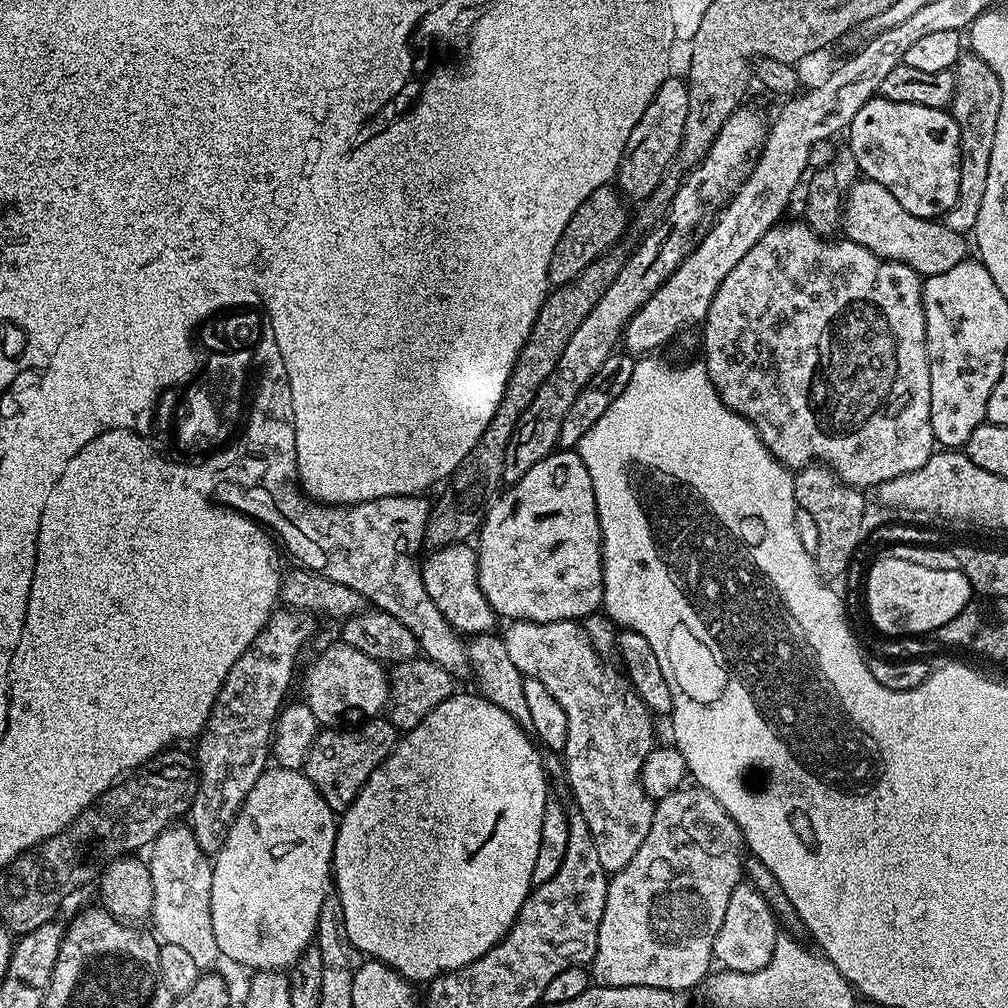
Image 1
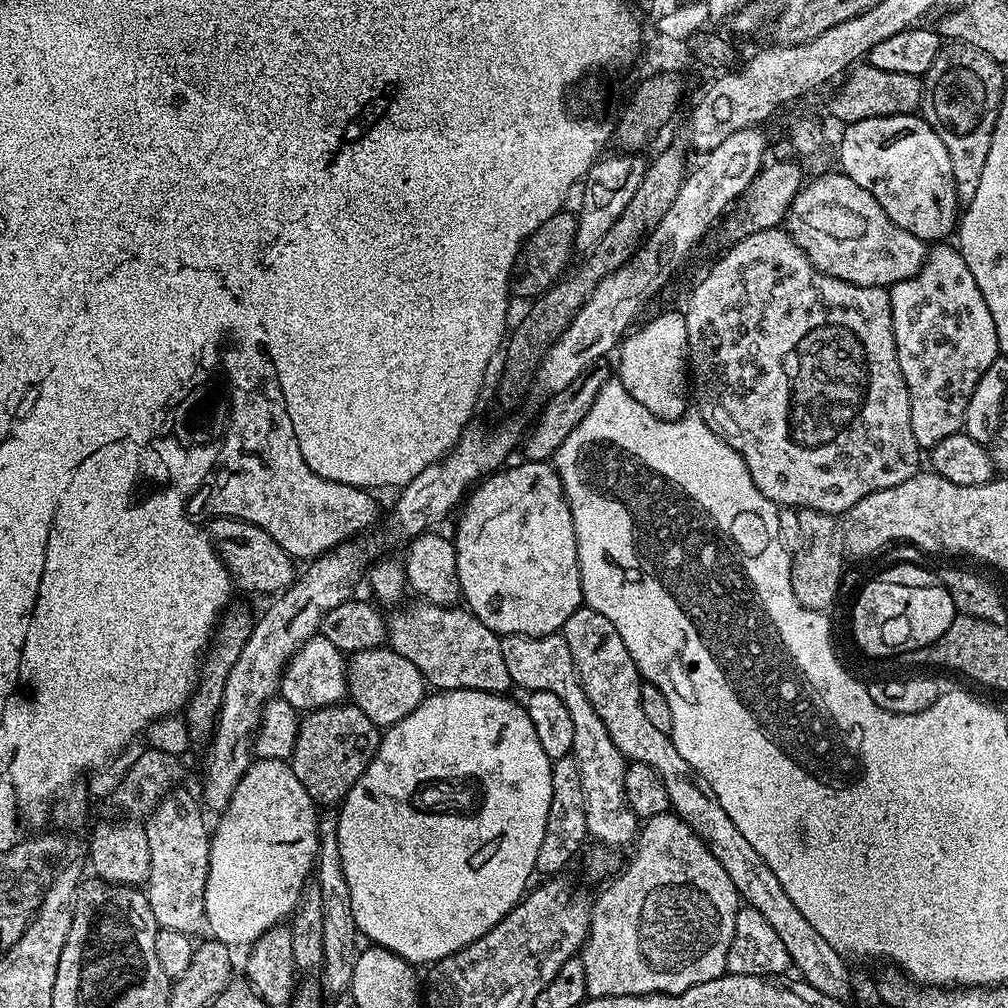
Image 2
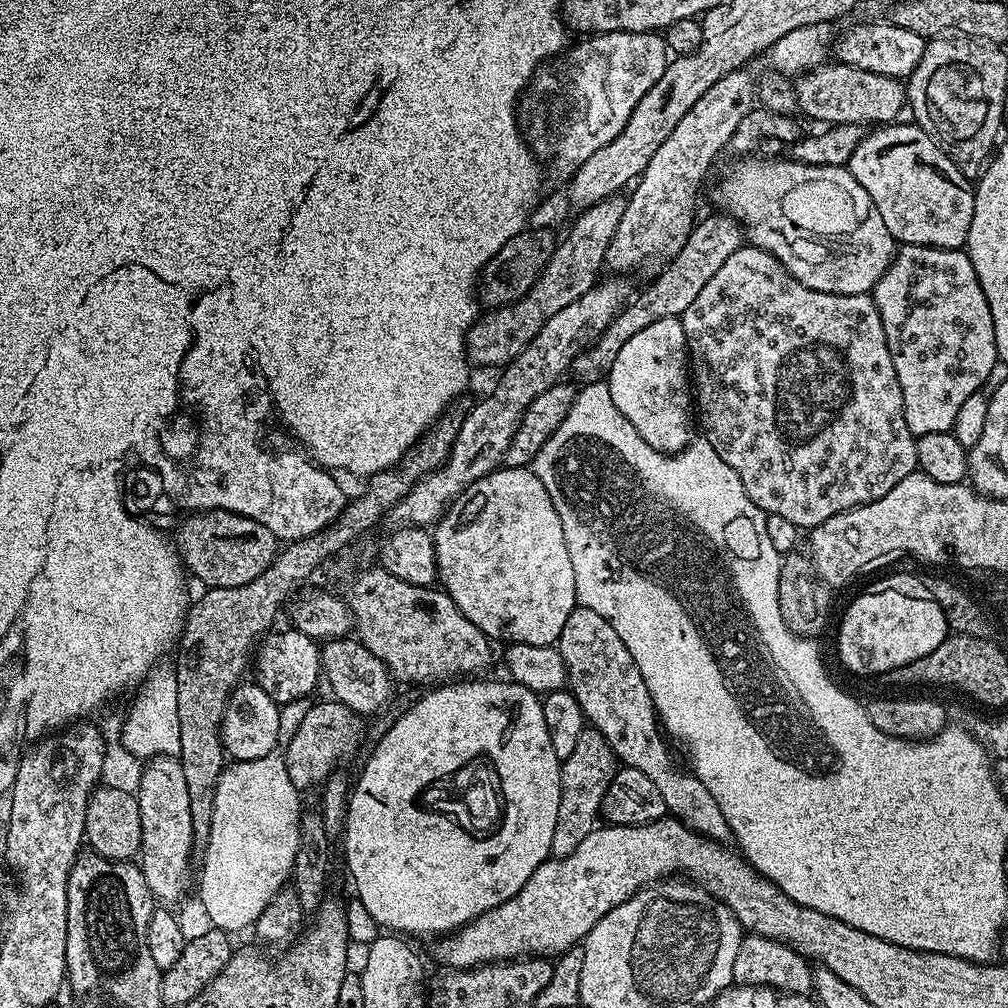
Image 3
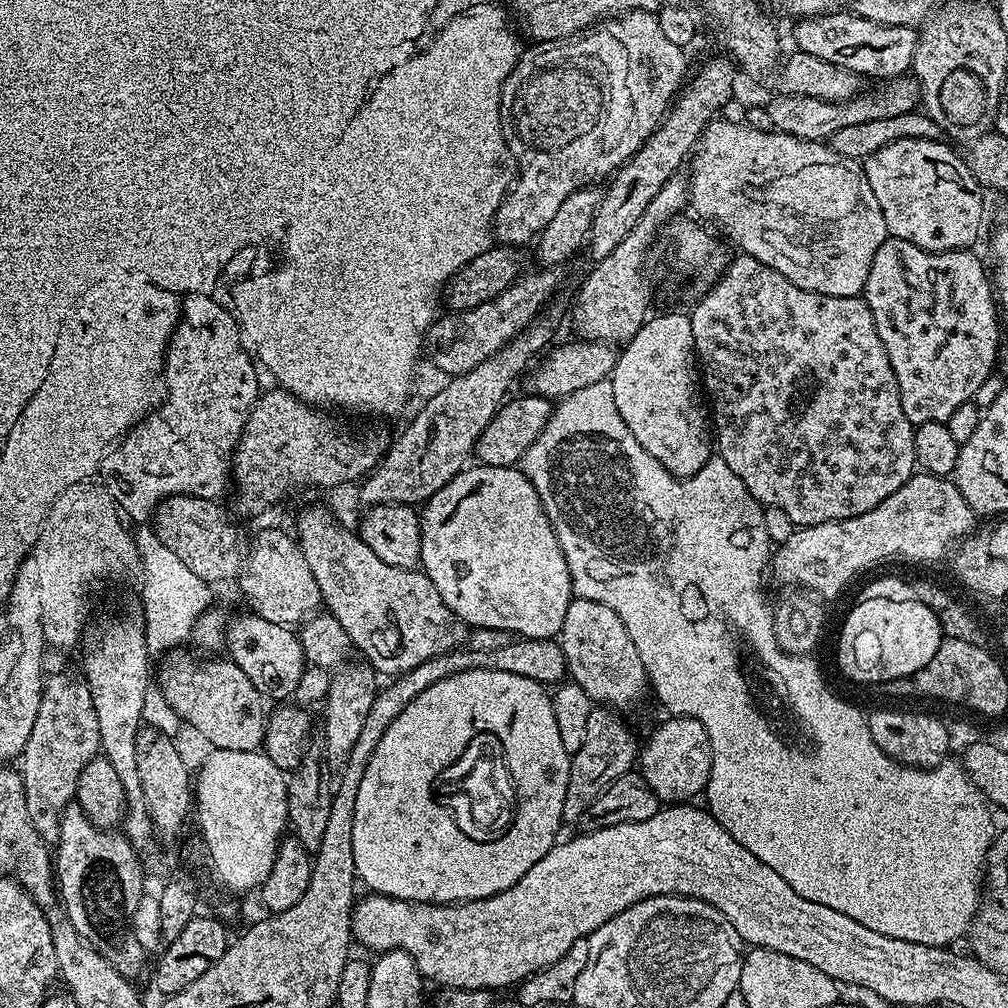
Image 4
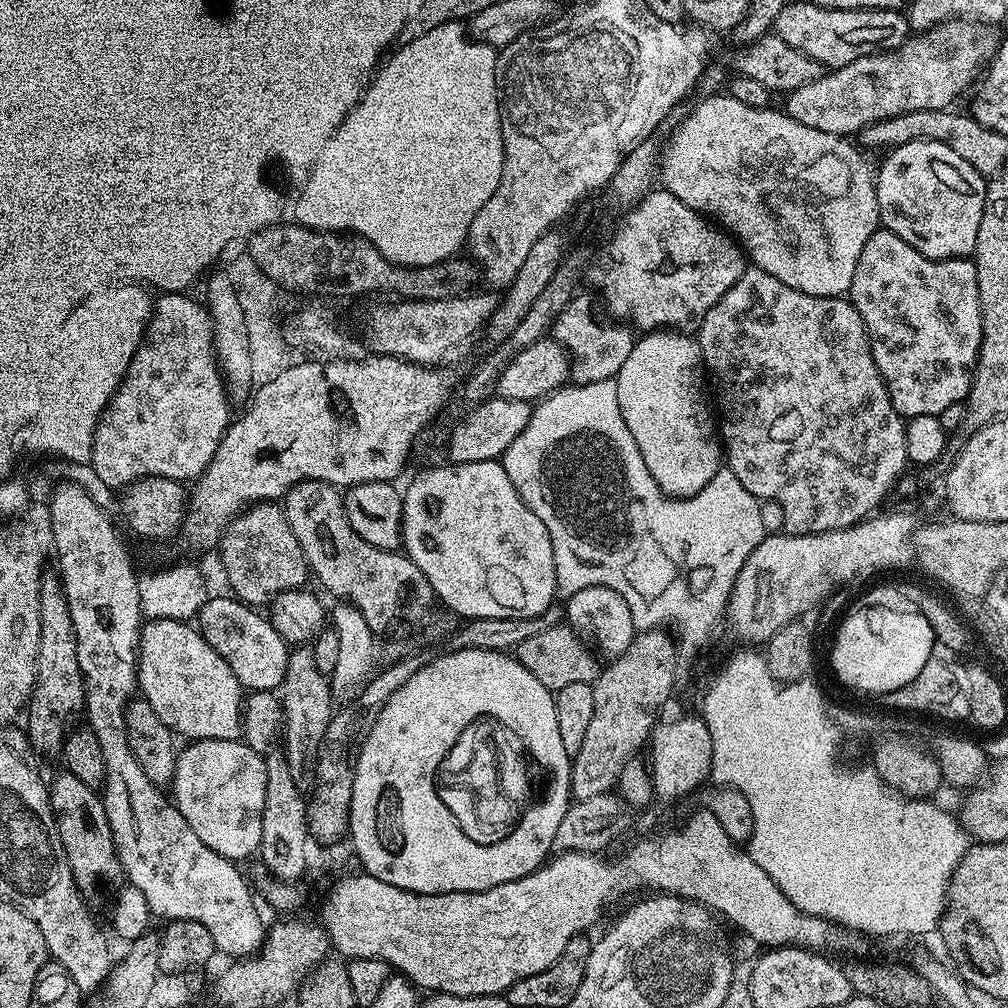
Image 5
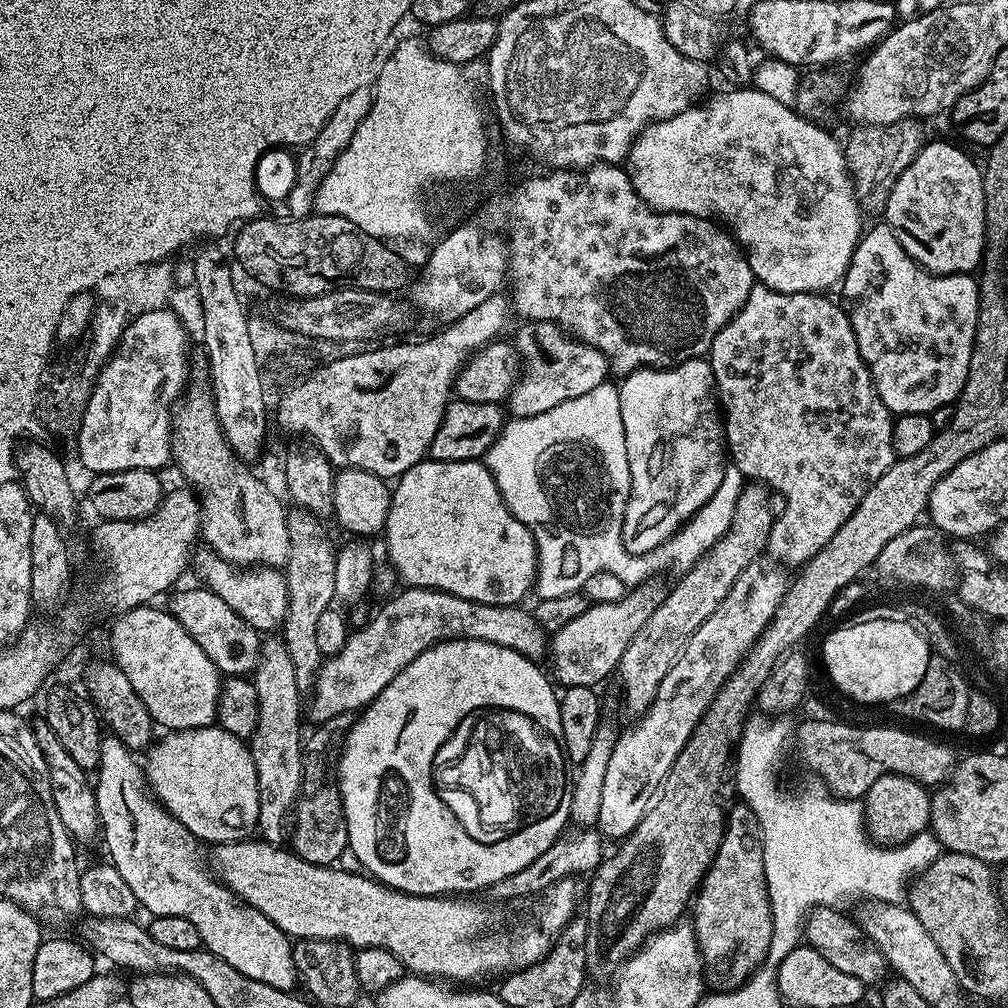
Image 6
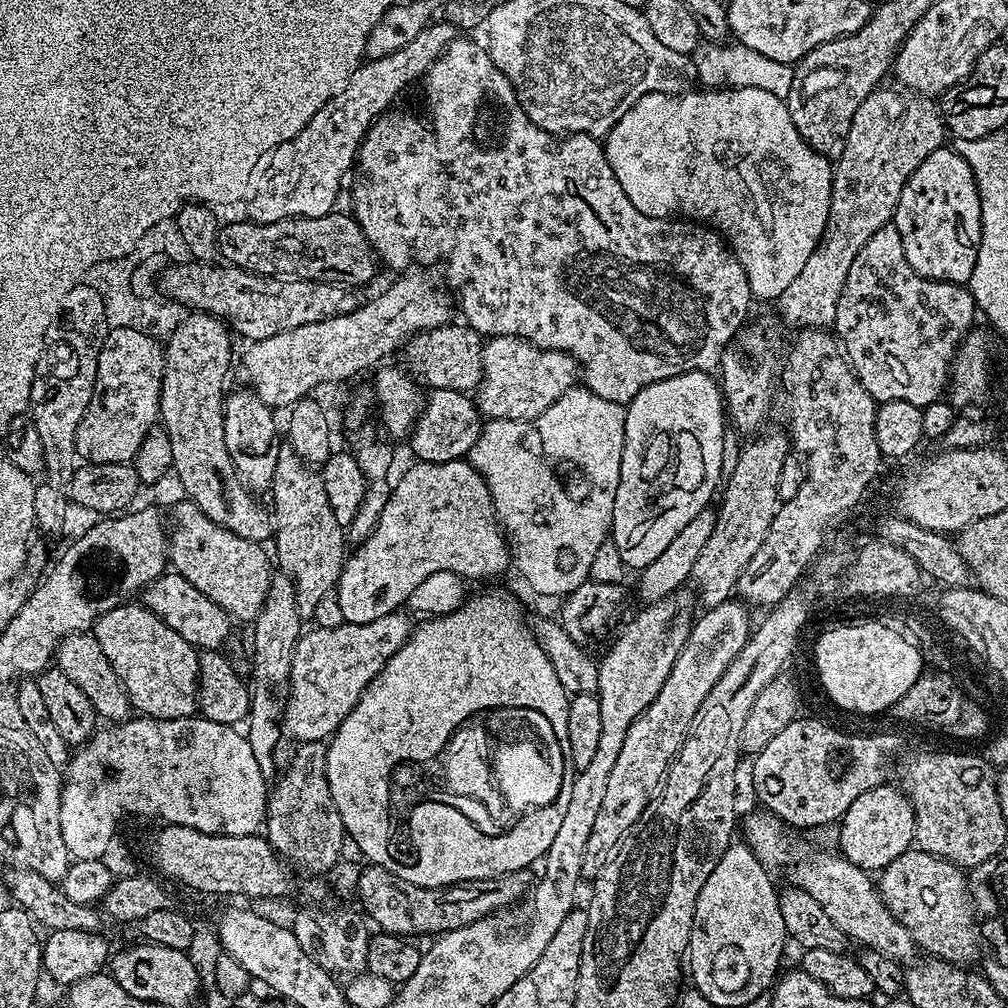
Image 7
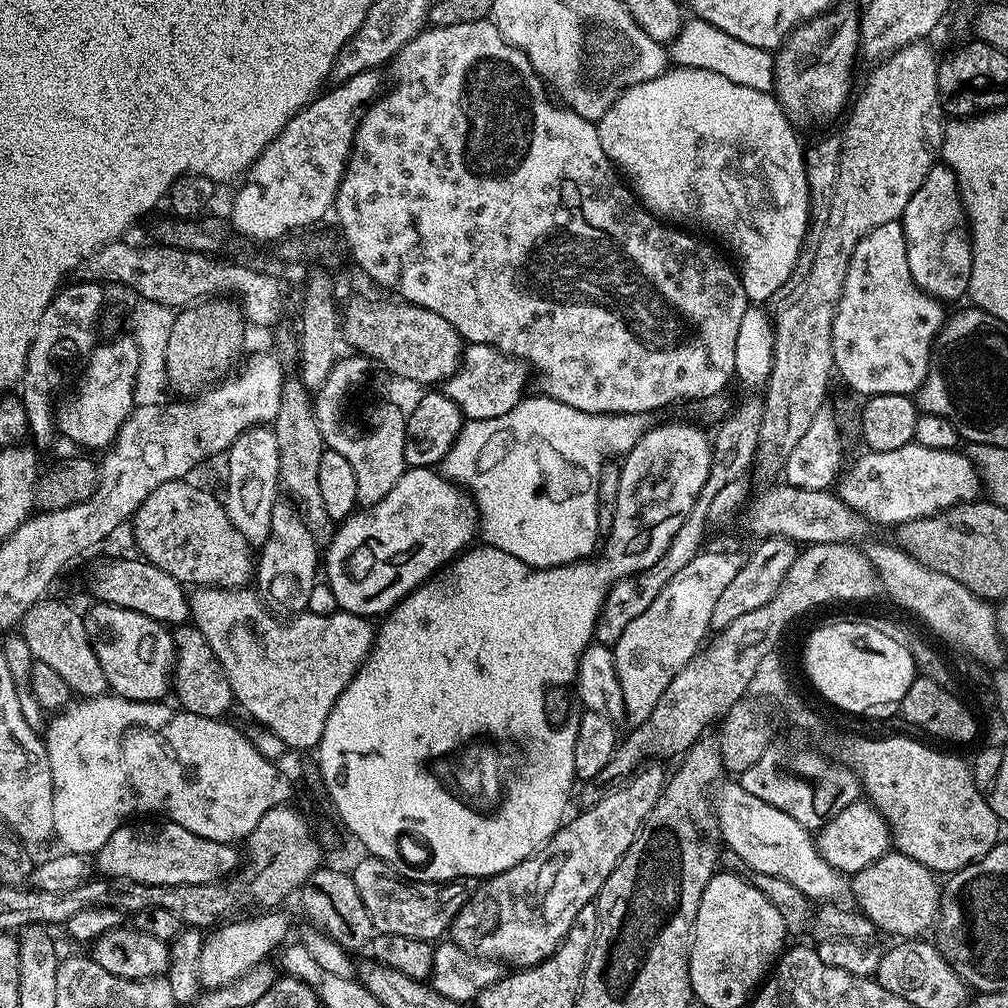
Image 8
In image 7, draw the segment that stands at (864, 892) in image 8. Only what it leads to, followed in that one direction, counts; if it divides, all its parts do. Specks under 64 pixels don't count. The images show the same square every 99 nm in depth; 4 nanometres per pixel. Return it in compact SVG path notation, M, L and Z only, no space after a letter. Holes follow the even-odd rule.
M909 850L898 854L890 866L882 869L878 887L886 910L906 926L921 953L961 966L975 965L972 963L981 959L982 941L968 895L965 869L929 852Z

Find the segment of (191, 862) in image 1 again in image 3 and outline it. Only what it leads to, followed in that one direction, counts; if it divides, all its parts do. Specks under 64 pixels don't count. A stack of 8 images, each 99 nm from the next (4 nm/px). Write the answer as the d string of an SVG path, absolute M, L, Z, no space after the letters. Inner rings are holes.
M175 756L149 759L143 765L141 782L134 795L142 814L140 869L153 897L165 905L175 905L175 900L188 888L188 863L194 858L189 791L179 759Z

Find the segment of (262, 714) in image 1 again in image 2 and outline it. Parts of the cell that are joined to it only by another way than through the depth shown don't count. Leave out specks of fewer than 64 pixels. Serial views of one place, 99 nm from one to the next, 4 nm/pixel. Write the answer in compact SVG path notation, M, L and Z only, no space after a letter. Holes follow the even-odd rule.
M514 422L500 425L483 440L478 424L468 425L451 451L451 455L456 456L456 462L450 462L449 457L444 457L437 464L426 466L422 474L418 474L413 481L399 489L400 497L392 508L392 517L382 528L373 527L351 542L340 544L316 557L305 567L308 569L305 572L303 569L302 575L293 580L289 588L279 593L273 599L276 601L258 616L253 623L252 633L226 680L214 735L210 740L212 749L208 752L208 769L204 772L204 796L202 795L203 807L209 813L219 814L226 810L238 782L252 765L256 731L260 729L264 707L280 691L284 667L310 637L319 633L320 623L328 611L357 595L356 587L362 584L369 567L381 559L381 543L384 537L390 542L396 539L407 542L413 536L421 536L422 533L440 526L436 524L442 523L452 511L453 515L469 491L466 484L468 460L472 460L472 478L478 482L505 465L504 460L514 446L519 445L521 438L522 432L520 434L520 428Z

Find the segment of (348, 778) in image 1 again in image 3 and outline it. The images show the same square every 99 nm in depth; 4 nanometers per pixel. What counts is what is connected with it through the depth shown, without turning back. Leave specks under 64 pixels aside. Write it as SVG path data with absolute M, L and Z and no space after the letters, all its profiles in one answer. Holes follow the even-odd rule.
M327 698L321 702L313 703L312 709L306 714L302 724L294 733L287 748L283 749L284 765L290 774L290 782L301 790L323 785L329 776L337 771L343 756L348 756L365 735L366 728L362 723L359 712L352 712L347 706L335 698Z

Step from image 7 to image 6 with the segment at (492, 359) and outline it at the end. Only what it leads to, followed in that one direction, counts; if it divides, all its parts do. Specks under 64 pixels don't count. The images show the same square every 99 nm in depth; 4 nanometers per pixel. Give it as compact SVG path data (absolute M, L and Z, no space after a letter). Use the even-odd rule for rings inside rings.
M538 320L535 323L521 323L516 332L514 345L522 361L522 371L519 380L514 384L506 399L506 408L513 417L530 418L534 414L546 414L546 410L554 410L554 406L562 406L562 402L570 402L570 398L582 398L582 394L590 394L594 386L605 383L610 376L608 359L594 346L584 344L573 338L558 324L551 324L549 320ZM536 344L544 352L536 352Z

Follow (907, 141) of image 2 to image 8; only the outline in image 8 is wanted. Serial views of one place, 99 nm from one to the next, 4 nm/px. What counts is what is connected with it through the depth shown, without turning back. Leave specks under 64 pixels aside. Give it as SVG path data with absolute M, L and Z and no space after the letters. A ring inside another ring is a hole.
M937 166L926 174L926 182L914 190L914 198L906 202L906 210L902 217L906 234L906 262L910 262L910 274L916 285L934 299L941 302L956 300L968 296L970 286L970 270L972 269L972 237L968 226L968 213L960 197L960 187L956 176L946 166Z

